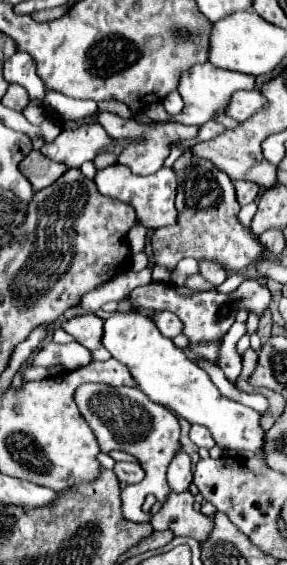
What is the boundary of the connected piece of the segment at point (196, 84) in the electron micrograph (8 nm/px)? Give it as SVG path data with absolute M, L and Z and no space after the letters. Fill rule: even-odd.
M209 63L193 65L191 71L187 71L187 73L183 73L179 77L177 91L179 91L179 95L185 101L185 111L187 113L181 113L175 121L185 123L185 125L203 125L215 113L225 109L231 93L235 93L239 89L253 89L253 85L255 85L255 77L253 75L245 75L245 73L237 73L237 71L225 71L225 69L213 67Z

